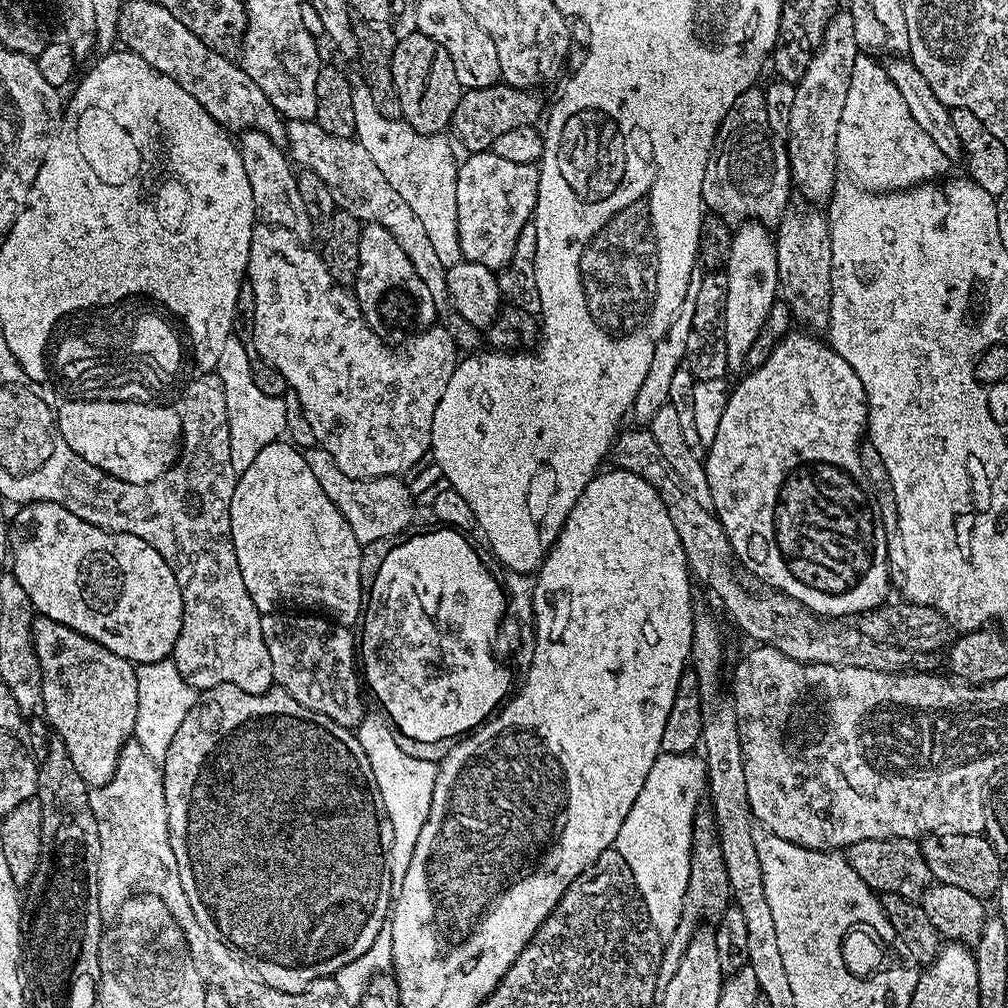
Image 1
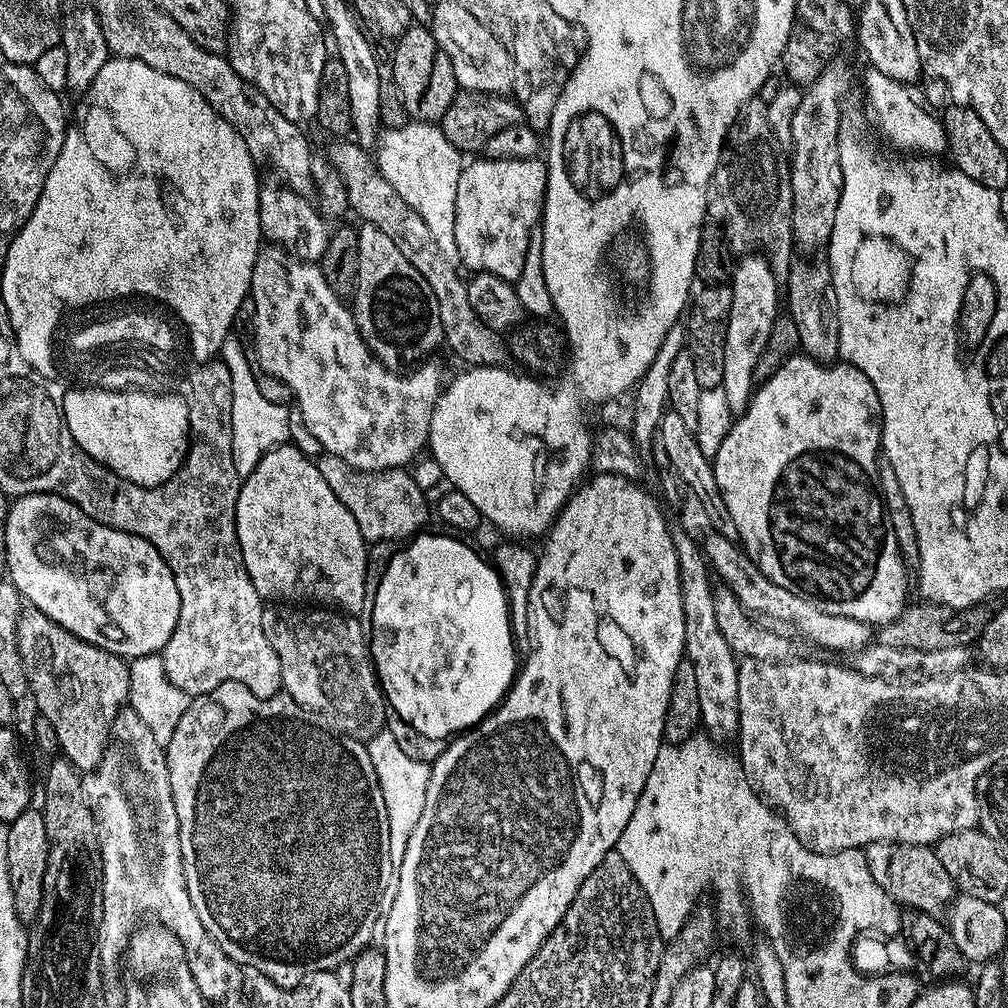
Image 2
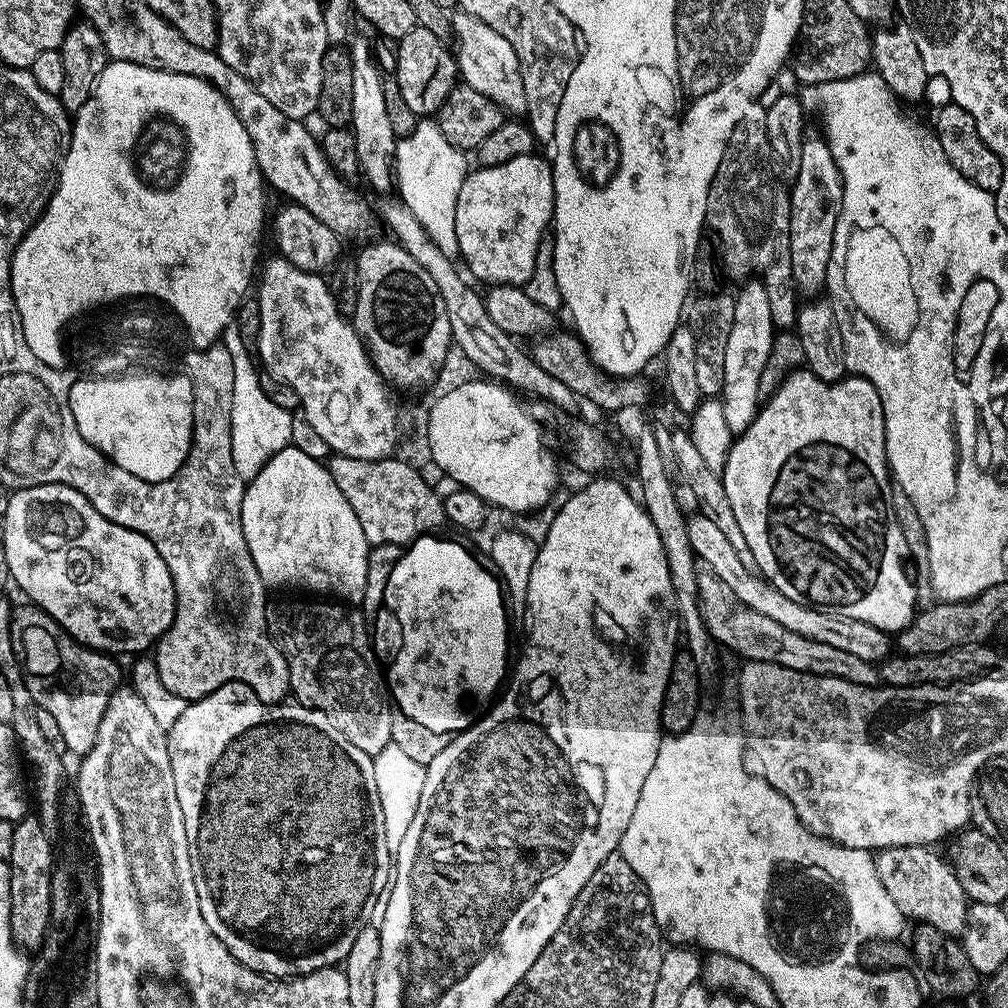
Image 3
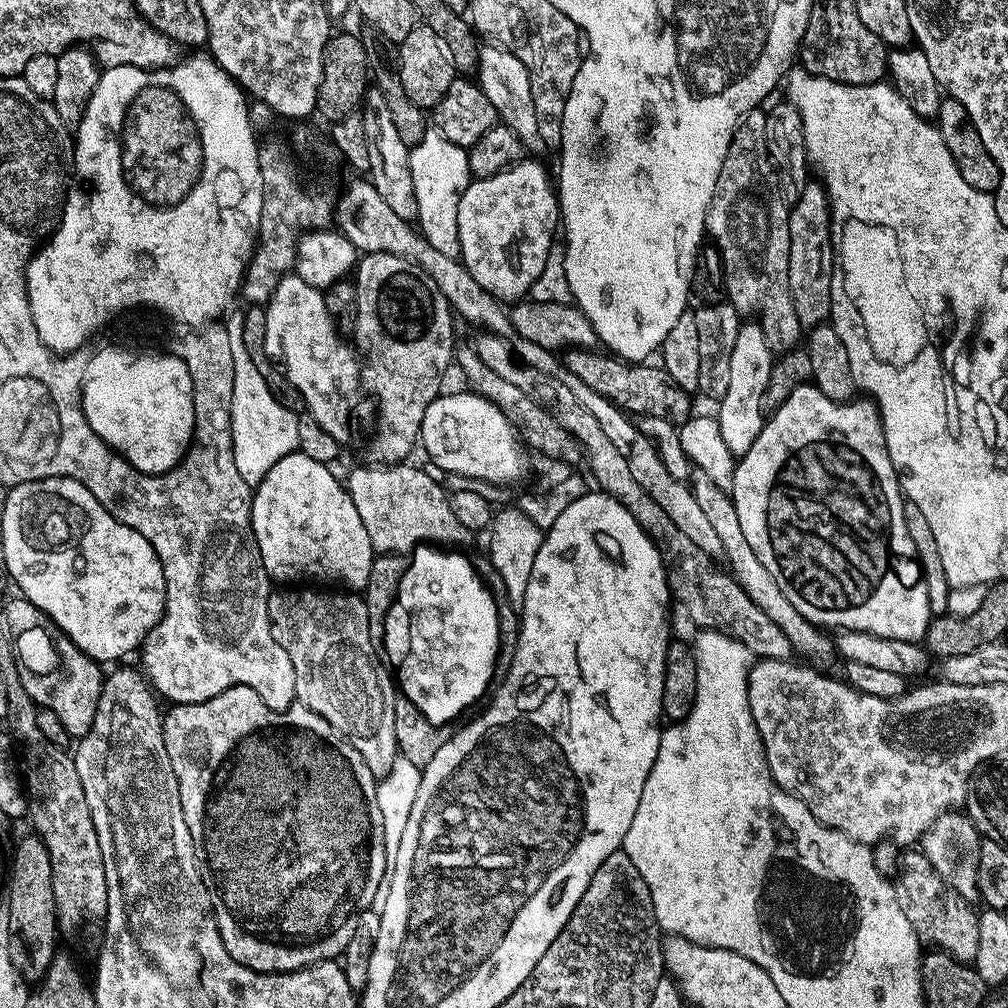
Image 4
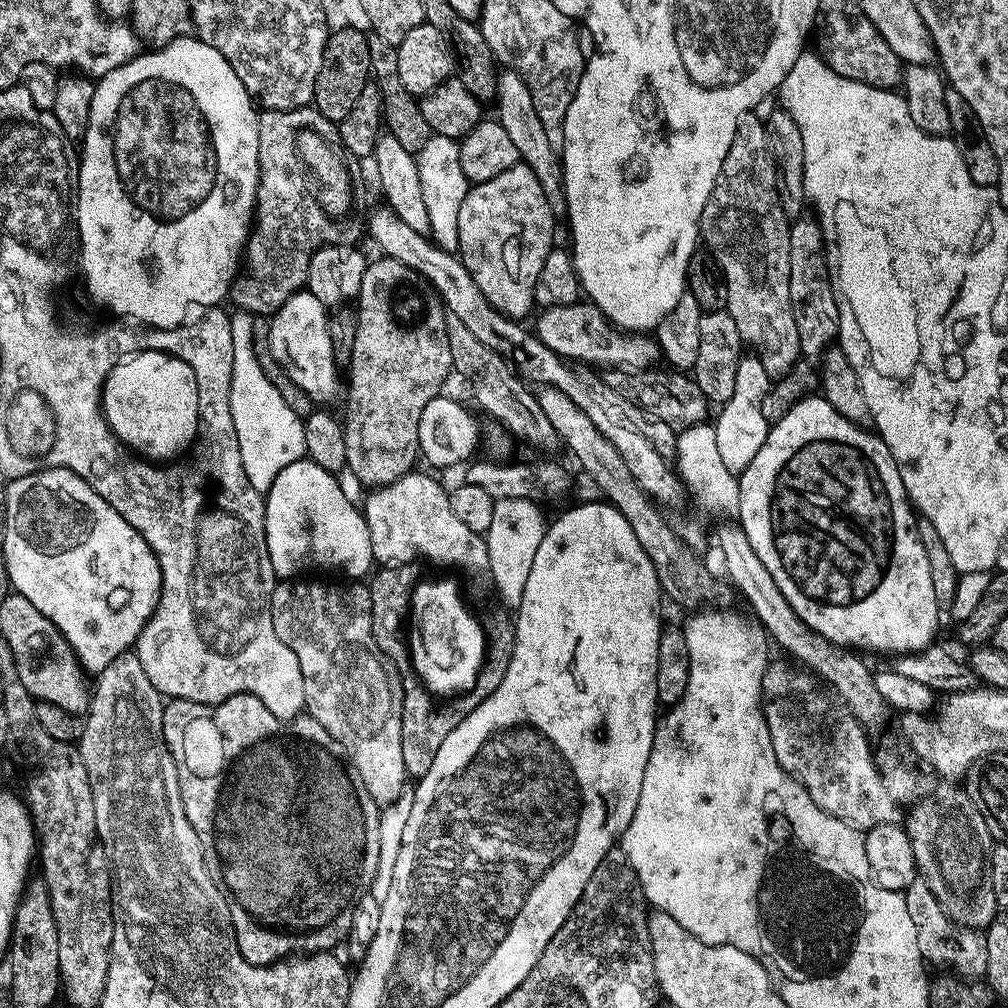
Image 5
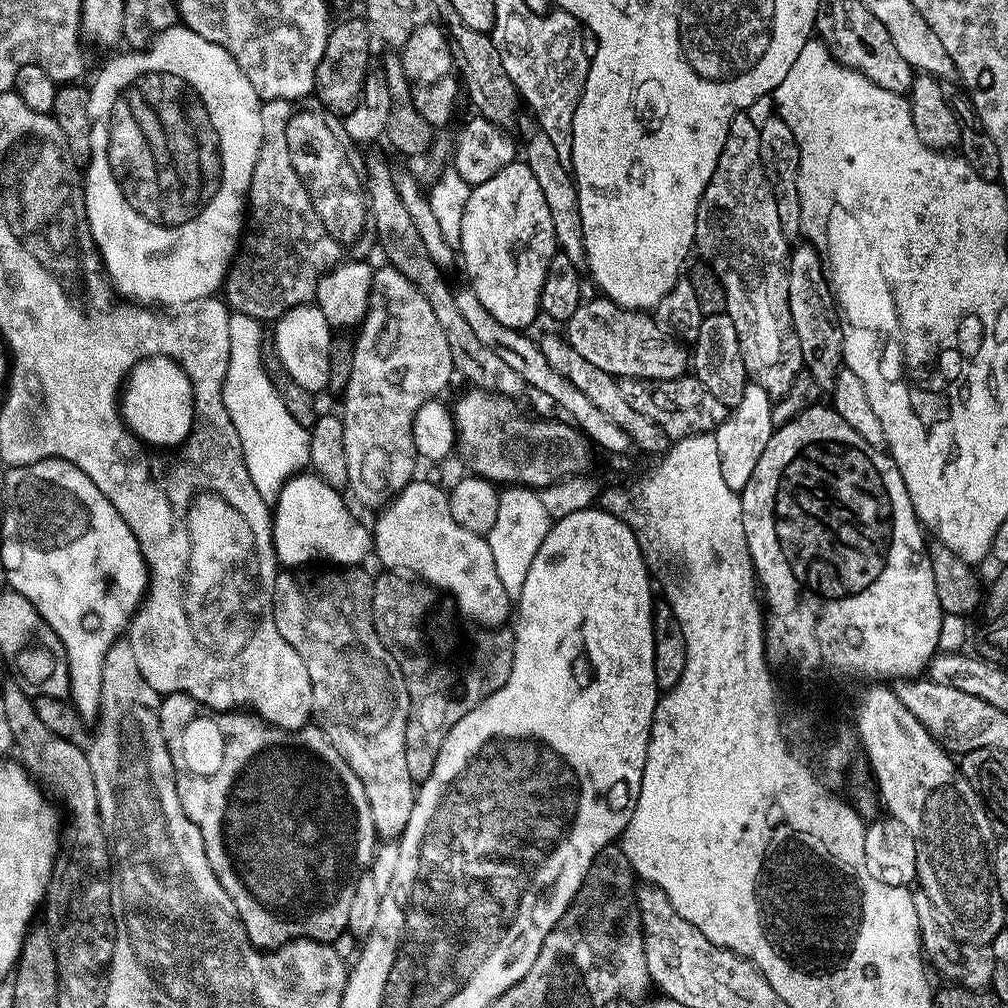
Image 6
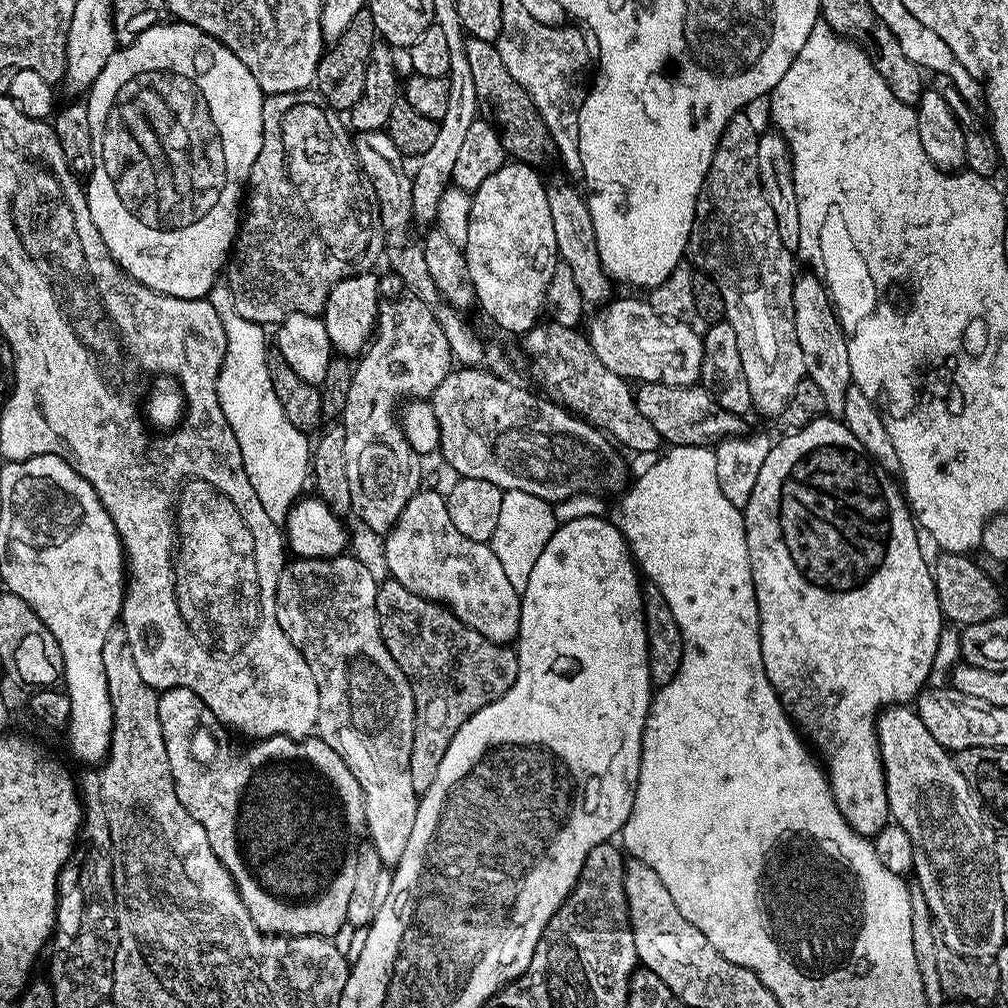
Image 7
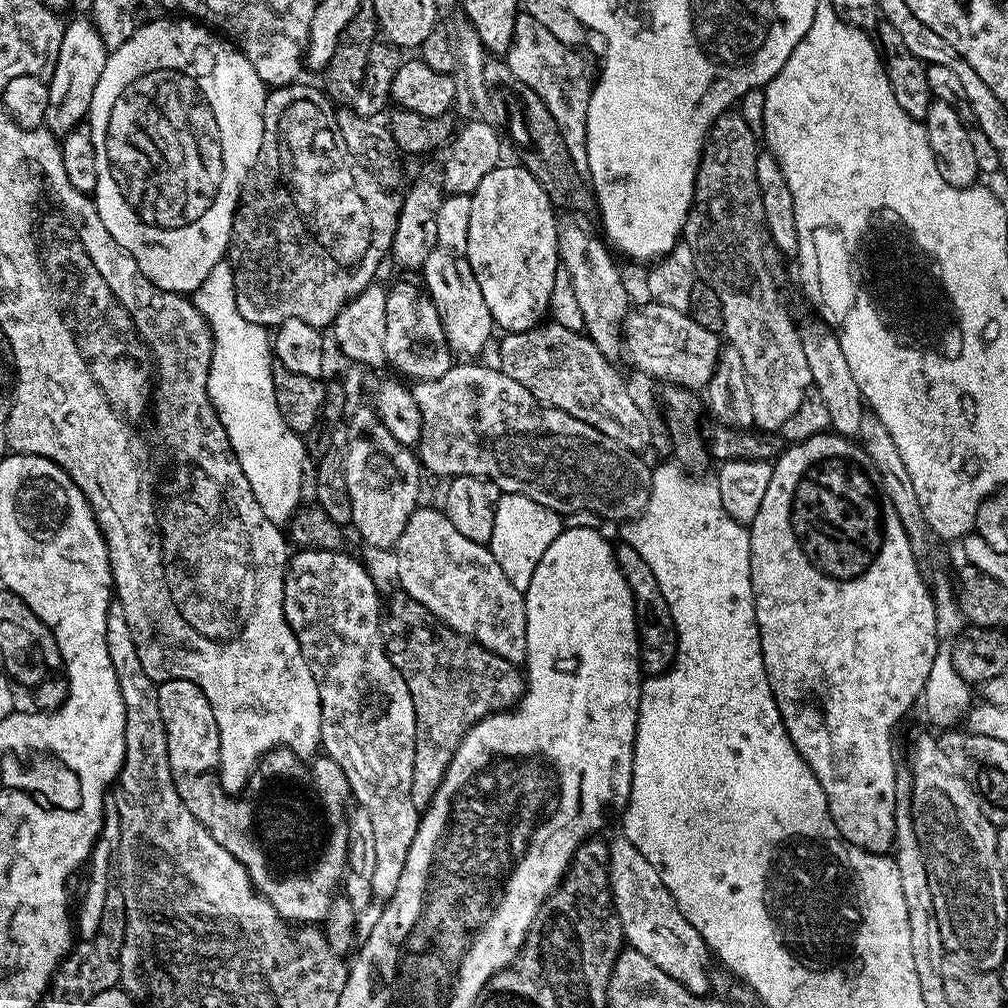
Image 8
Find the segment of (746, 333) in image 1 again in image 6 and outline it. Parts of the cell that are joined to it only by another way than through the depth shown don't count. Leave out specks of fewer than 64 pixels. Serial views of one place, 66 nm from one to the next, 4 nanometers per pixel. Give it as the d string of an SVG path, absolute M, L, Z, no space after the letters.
M745 383L738 406L729 411L728 417L714 431L718 442L718 466L722 466L722 479L726 486L730 486L730 490L737 494L743 492L746 482L750 482L750 474L754 474L754 466L758 466L758 458L762 450L766 450L766 442L770 442L772 437L773 403L773 397L769 396L766 390L762 390L762 386Z

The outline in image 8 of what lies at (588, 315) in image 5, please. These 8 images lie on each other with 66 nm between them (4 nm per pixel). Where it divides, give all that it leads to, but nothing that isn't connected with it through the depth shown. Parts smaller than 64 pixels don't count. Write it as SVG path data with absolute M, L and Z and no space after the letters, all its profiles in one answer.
M655 302L633 307L622 325L622 352L640 372L669 385L689 390L707 389L722 347L719 335L694 322L688 312L670 310Z

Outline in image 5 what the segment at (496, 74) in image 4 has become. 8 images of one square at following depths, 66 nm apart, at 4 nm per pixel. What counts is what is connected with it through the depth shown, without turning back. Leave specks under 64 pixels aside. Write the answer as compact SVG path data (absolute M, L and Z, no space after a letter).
M504 70L497 75L495 104L495 119L500 121L506 130L506 135L514 141L514 146L518 146L518 154L522 163L530 169L534 178L538 178L538 186L542 186L553 213L563 213L565 207L562 156L554 150L554 146L550 146L550 141L546 139L546 130L542 127L542 121L538 119L538 110L534 110L534 98L530 98L530 90L517 72Z

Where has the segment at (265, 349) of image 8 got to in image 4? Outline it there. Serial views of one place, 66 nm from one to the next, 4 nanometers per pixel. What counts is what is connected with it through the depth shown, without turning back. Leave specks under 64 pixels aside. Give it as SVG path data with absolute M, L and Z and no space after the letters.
M229 311L226 327L230 334L230 354L234 354L234 394L232 395L232 445L234 446L234 466L242 474L242 482L253 486L260 484L262 478L286 454L297 451L298 440L297 413L291 412L266 386L266 378L258 374L258 366L250 359L250 353L242 343L243 311Z

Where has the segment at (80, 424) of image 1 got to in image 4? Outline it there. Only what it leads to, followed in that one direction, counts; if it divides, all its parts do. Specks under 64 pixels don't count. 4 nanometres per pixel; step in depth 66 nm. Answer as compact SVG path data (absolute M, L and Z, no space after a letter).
M160 350L136 359L99 355L95 363L86 364L80 408L90 430L147 476L161 476L175 468L192 445L194 386L190 370L178 354L169 359L160 359Z

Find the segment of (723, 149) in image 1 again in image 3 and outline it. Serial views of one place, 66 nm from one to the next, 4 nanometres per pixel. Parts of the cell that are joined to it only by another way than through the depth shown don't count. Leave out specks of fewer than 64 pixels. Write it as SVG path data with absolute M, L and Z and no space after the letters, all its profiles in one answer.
M757 102L738 118L738 126L734 126L734 134L730 134L730 142L722 154L722 162L712 179L708 195L708 215L706 224L709 229L720 235L722 245L722 268L728 276L732 275L739 282L749 278L759 278L768 291L770 314L773 325L780 330L792 330L796 326L797 289L792 283L792 263L790 262L790 202L788 201L789 185L784 184L782 164L778 153L772 148L772 140L766 134L766 107Z

